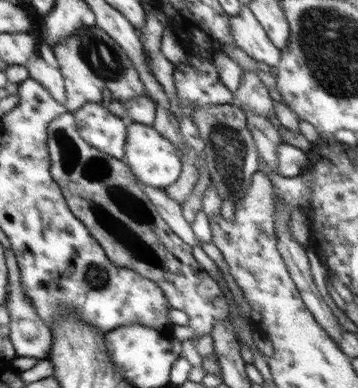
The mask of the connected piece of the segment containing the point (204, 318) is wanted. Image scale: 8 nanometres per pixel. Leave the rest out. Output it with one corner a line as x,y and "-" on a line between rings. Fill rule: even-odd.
65,112
49,123
47,128
47,146
50,154
50,174
60,187
63,197
73,215
89,230
89,233
103,247
109,260
117,266
131,268
141,276
156,282
168,304
182,310
191,320
189,328
198,337
209,336
217,320
229,319
229,305
217,281
207,276
204,269
195,260
192,247
185,243
167,225
149,198
143,193
131,170
121,159
115,159
87,144
78,133
74,115

